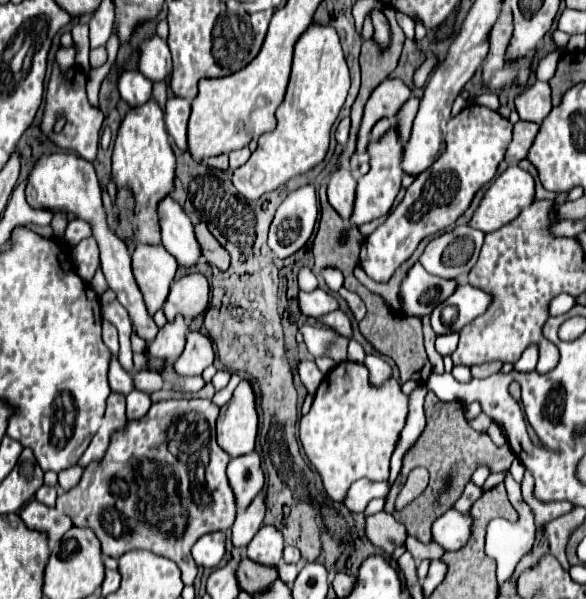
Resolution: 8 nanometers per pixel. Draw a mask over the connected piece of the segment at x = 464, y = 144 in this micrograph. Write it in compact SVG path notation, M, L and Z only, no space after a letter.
M469 105L457 117L453 117L447 125L445 151L441 153L441 157L435 159L435 163L427 171L415 177L415 181L407 187L403 201L365 239L361 247L361 267L365 269L365 273L375 281L389 281L393 271L411 257L423 237L429 237L439 229L455 223L457 217L469 207L479 187L495 177L509 143L511 123L497 111Z

